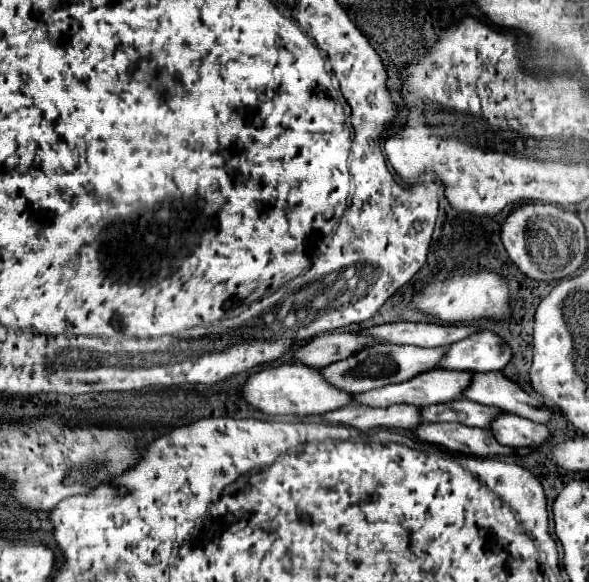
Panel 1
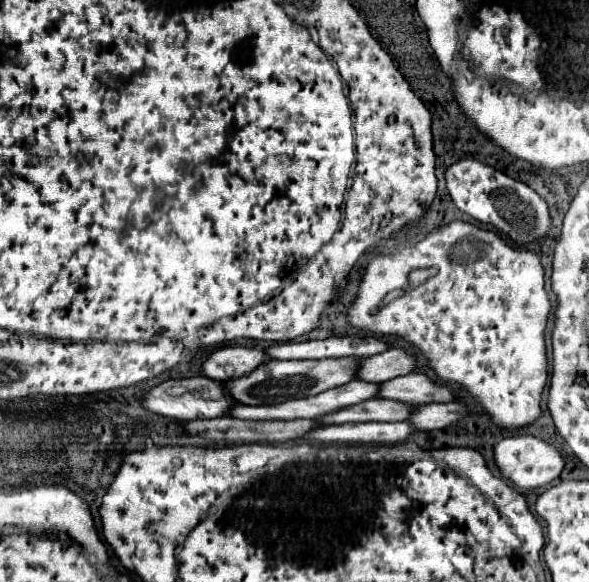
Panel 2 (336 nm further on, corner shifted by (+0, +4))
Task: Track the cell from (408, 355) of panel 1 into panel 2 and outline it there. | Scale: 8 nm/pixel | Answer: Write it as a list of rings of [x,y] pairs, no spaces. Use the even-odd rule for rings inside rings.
[[[335,357],[335,359],[319,359],[319,361],[267,361],[247,377],[227,381],[225,387],[235,397],[235,401],[243,405],[281,403],[287,399],[319,395],[331,387],[339,387],[345,385],[347,381],[353,381],[355,365],[357,365],[355,357]]]

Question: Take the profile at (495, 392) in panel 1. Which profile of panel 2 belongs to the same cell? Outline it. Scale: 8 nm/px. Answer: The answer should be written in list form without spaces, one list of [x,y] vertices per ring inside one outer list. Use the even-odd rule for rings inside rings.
[[[409,373],[403,377],[395,377],[391,381],[381,383],[379,397],[395,399],[411,405],[427,405],[427,403],[449,403],[453,399],[451,389],[447,385],[431,381],[423,373]]]

